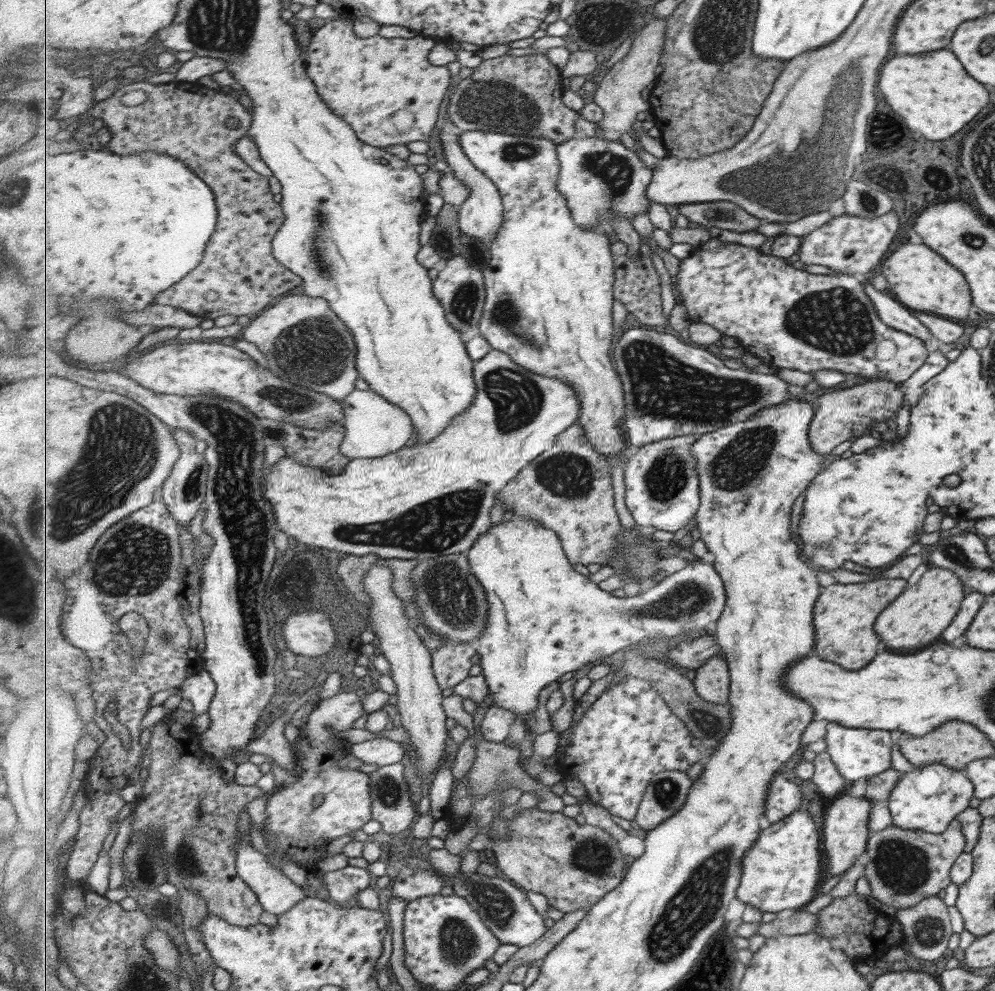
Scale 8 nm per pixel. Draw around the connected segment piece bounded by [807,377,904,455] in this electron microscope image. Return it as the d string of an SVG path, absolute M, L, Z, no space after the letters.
M879 377L864 378L863 382L851 387L833 390L816 398L814 417L809 425L807 442L815 454L827 454L849 438L859 438L869 428L865 424L886 423L894 419L897 411L904 404L899 383Z

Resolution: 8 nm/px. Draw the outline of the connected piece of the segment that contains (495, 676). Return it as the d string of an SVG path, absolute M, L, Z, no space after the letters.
M505 515L498 525L476 542L468 554L475 576L487 590L489 603L486 629L477 640L482 675L488 691L494 699L491 705L502 706L516 712L519 722L535 722L535 710L539 708L539 696L543 688L563 674L579 670L591 662L598 664L599 658L611 656L625 650L631 644L649 638L677 638L687 636L692 631L705 631L714 628L726 609L727 593L722 576L714 563L701 562L700 559L688 562L680 571L666 576L660 583L646 586L635 596L613 596L601 590L579 574L567 557L559 535L545 528L528 516Z

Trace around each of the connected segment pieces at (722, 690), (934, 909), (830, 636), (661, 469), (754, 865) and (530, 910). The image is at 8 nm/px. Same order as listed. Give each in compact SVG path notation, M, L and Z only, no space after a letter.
M711 657L695 672L696 692L701 698L715 704L729 704L731 679L728 662L725 659Z
M936 895L909 909L896 910L894 916L916 960L937 960L947 949L952 930L946 906Z
M881 578L866 582L845 583L840 581L824 588L815 607L815 626L819 626L819 656L847 670L859 670L877 654L879 638L873 632L877 614L906 586L905 579Z
M687 434L667 438L640 448L627 462L624 472L625 503L639 526L653 526L658 531L676 533L687 526L702 504L698 459L691 449L700 440L699 435Z
M799 810L762 830L757 846L748 850L743 867L742 885L737 898L762 913L802 910L817 892L821 882L821 852L819 834L804 810Z
M457 871L454 877L443 877L447 885L453 886L454 895L463 897L479 912L487 928L499 938L503 944L514 944L519 948L536 943L539 938L546 935L545 916L541 916L527 898L527 890L519 887L509 878L505 880L499 876L489 877L483 874L472 873L470 877L463 877Z

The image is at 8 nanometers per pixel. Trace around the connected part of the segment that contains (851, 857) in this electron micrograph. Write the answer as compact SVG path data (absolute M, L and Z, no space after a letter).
M843 790L833 800L825 804L825 816L823 816L823 850L826 852L826 875L828 878L841 874L854 862L863 857L868 839L867 819L872 802L865 797L851 797Z

